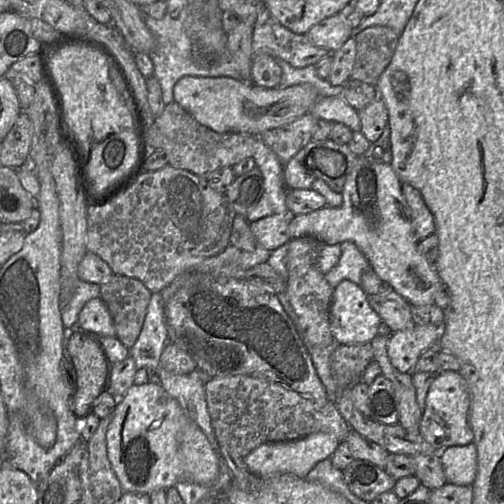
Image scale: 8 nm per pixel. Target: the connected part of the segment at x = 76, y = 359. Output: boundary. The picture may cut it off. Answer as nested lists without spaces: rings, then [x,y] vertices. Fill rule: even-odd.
[[[81,332],[71,335],[67,351],[76,374],[71,409],[82,419],[92,412],[99,396],[108,392],[112,365],[97,342]]]

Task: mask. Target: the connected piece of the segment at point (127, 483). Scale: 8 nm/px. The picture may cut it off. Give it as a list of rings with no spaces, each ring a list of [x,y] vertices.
[[[158,382],[133,384],[118,399],[106,443],[109,462],[124,493],[151,495],[183,482],[212,486],[219,476],[219,454]]]

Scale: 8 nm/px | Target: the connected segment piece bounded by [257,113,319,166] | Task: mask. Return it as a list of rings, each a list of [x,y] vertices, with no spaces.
[[[307,113],[287,125],[267,130],[257,137],[276,154],[281,165],[285,166],[302,147],[311,141],[318,121]]]

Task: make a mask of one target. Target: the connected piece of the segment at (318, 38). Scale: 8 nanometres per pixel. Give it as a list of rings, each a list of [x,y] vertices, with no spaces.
[[[336,14],[314,25],[305,35],[314,45],[334,52],[353,37],[353,30],[347,17]]]

